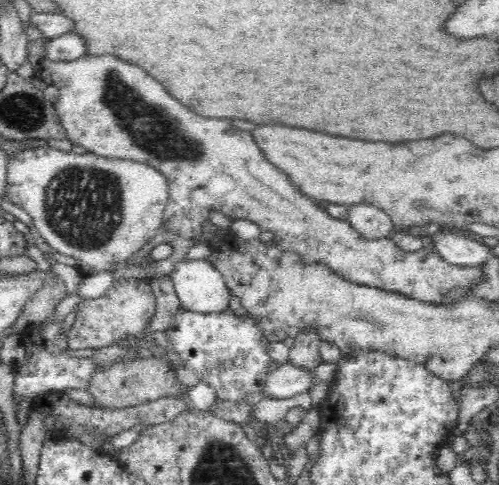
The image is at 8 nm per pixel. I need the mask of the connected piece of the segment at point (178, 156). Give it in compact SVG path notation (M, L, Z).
M85 55L71 61L41 59L38 67L37 76L59 89L59 98L53 103L67 140L99 156L148 164L167 179L169 200L161 231L200 242L206 237L203 226L212 222L213 212L221 212L229 222L249 220L258 230L271 232L272 242L277 243L285 254L297 254L301 265L325 265L333 275L357 285L384 289L433 303L448 303L453 299L471 296L467 290L481 282L481 267L454 266L439 254L427 256L423 250L403 252L390 237L365 239L348 220L333 218L315 199L305 196L289 176L265 157L253 134L239 130L229 118L203 118L191 112L187 106L171 100L165 88L137 66L129 66L111 55Z

